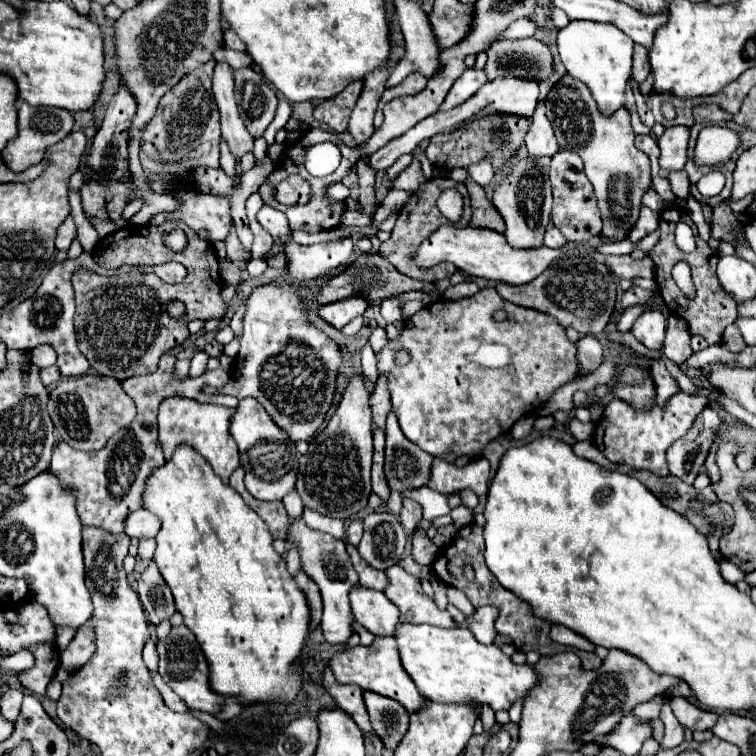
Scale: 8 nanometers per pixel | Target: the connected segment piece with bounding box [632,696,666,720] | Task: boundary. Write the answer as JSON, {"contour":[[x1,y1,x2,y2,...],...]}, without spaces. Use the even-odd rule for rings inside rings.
{"contour":[[656,696,650,702,644,702,640,706,636,706,636,710,632,710,634,716,644,716,644,720,654,720,660,714,660,706,666,702,666,696]]}

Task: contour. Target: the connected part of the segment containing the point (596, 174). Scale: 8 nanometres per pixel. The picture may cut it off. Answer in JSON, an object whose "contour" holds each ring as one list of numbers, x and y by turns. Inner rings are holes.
{"contour":[[564,76,548,94,546,116,554,128,560,148,576,152,584,162,584,172,594,188,602,212,602,236,614,242,624,240,640,216,642,196,650,188,650,160,634,146,634,130,628,110,616,116,600,116,592,94,578,80]]}

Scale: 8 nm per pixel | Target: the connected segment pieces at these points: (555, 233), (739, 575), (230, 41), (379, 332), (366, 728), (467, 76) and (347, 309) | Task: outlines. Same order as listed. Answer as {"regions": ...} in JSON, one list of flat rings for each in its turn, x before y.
{"regions":[[[548,226,548,232,544,236,544,246,548,248,562,248,566,244,564,236,560,236,560,230,556,226]],[[722,560,722,562,720,562,720,570,722,570,724,580,728,580,730,584,736,584,736,582,744,580,744,576,746,576,740,568,736,568,736,566,734,566,732,562,728,562,728,560]],[[228,30,226,34,224,34,224,44,226,44,226,48,232,48,232,50,238,50,238,52,246,52,246,44,236,36,236,32,232,32,232,30]],[[374,328,374,332,372,332,370,338,368,338,368,344,372,346,372,350,374,350,374,352,380,352,380,348,384,348,386,342,388,342,386,330,384,330,384,328]],[[326,668,326,674,324,674,324,688,330,692,330,696,336,700,336,704,352,716,352,720,360,726,362,732,376,736,376,732,372,730,370,720,368,720,366,704,364,704,364,698,362,698,364,690,362,690,360,686,338,682,338,680,334,678,334,674]],[[468,68,450,88,446,100,442,102,440,110,452,110,454,106,462,104,464,100,468,100,470,96,474,96,482,86,486,84,486,76,484,70,476,70,476,68]],[[356,298,356,300,340,300,336,304,326,304,318,308,318,316,328,322,330,326,334,326,336,330,340,330,342,326,346,326,348,322,352,322,356,316,362,316,366,312,368,304,364,304,364,300]]]}

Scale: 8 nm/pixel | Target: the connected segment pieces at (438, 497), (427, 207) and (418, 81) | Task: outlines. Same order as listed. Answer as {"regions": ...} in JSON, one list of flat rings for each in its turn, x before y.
{"regions":[[[428,486,424,488,418,488,418,492,404,492,406,498,412,498,416,500,422,508,424,508,424,520,432,522,434,518,438,516,444,516,444,514,450,514,450,506,448,506,448,496,442,494,442,492,436,492,436,490,430,490]],[[434,178,434,180,426,182,426,184,422,184,422,186,412,194,412,198,410,198,410,200,404,204,404,208,400,210,400,216,398,216,398,220,396,220,396,226,394,226,394,230,392,230,390,240,386,240,386,242,380,244,380,254,382,254,386,260,390,260,402,274,406,274,406,276,410,276,410,278,418,278,418,280,424,280,424,282,436,282,436,280,448,278,448,276,452,276,452,274,456,272,456,266,450,264,450,262,438,264,436,268,432,268,432,270,428,270,428,272,420,272,420,270,412,268,412,264,408,264,410,254,412,254,430,234,434,234,440,226,448,224,448,220,446,220,446,218,440,214,440,210,436,208,436,198,438,198,440,192,446,190,446,188,456,188,456,190,462,194,462,198,464,198,464,216,462,216,462,220,460,220,458,224,468,224,468,222,470,222,470,216,472,216,472,210,470,210,470,196,468,196,466,186,464,186,462,182,452,180,452,178]],[[408,76,402,84,386,90,386,92,382,94,382,98,380,98,380,104,378,104,378,112,376,112,376,118,374,118,374,128,380,128,380,126,382,126,382,120,384,120,382,108,384,108,386,102,390,102,390,100,394,100,394,98,398,98,398,96,414,96,414,94,422,92,424,88,426,88,424,76]]]}

